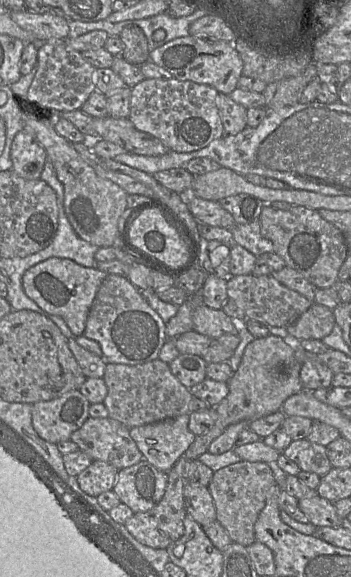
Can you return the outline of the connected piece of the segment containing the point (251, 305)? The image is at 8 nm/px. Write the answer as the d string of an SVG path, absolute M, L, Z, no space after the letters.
M251 273L227 279L228 298L244 311L246 320L255 320L266 326L287 328L315 303L279 282L274 274L255 276Z

